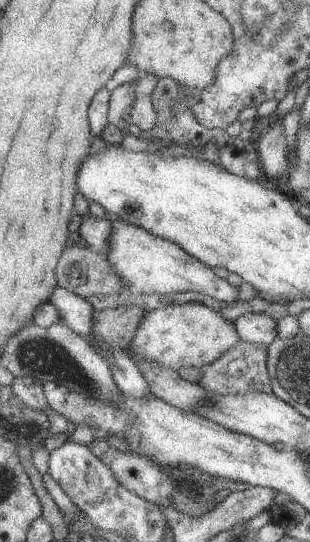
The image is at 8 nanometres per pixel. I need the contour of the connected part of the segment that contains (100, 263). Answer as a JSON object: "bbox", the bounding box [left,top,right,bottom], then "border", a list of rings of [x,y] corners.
{"bbox":[55,246,126,299],"border":[[[66,246],[55,272],[58,286],[86,299],[98,293],[105,296],[126,293],[110,261],[91,248]]]}

